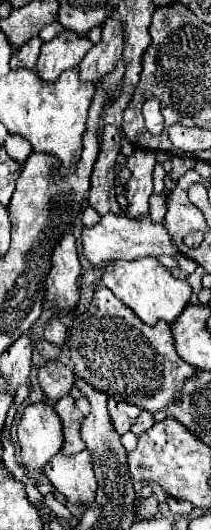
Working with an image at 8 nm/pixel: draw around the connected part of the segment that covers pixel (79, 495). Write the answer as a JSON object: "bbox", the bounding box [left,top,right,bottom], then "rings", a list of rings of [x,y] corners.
{"bbox":[43,450,97,506],"rings":[[[83,450],[69,458],[63,454],[55,454],[55,458],[51,458],[43,472],[51,486],[61,492],[67,502],[95,506],[97,480],[93,474],[89,450]]]}

